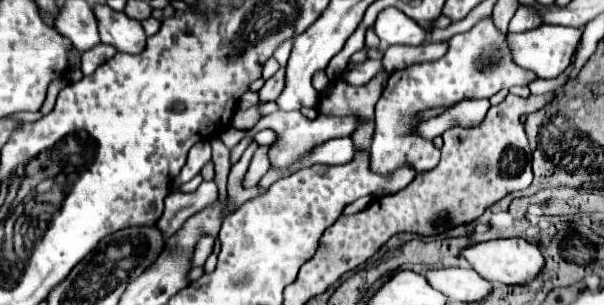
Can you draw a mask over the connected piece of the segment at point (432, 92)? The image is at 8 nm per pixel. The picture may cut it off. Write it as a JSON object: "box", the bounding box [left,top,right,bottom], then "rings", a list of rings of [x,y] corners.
{"box":[369,18,535,176],"rings":[[[491,18],[481,20],[469,32],[455,34],[449,40],[449,50],[443,58],[391,72],[375,106],[375,134],[369,150],[371,170],[389,176],[403,166],[411,166],[417,174],[435,168],[439,162],[439,150],[433,146],[433,142],[411,136],[411,128],[417,124],[417,112],[435,108],[439,104],[455,104],[457,100],[491,98],[501,88],[525,86],[531,80],[535,80],[535,74],[513,64],[505,36],[495,30]]]}

